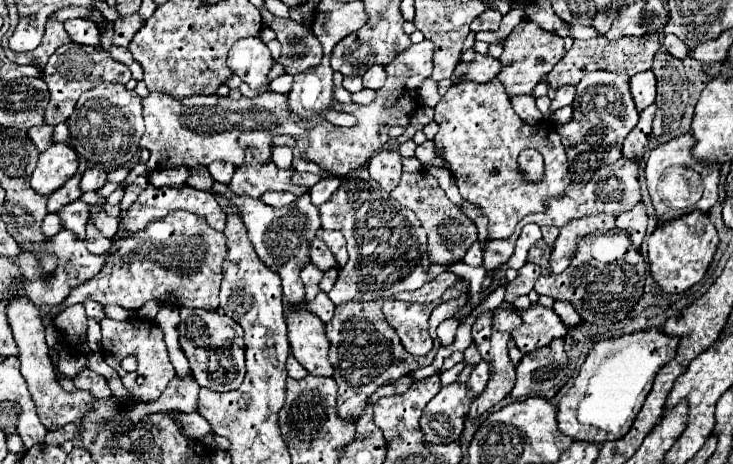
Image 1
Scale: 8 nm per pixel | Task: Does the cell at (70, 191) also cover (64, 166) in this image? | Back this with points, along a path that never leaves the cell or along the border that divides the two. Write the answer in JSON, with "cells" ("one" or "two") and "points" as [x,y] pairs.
{"cells":"two","points":[[47,196],[62,187],[68,179],[71,179],[76,174],[79,165],[77,154]]}

